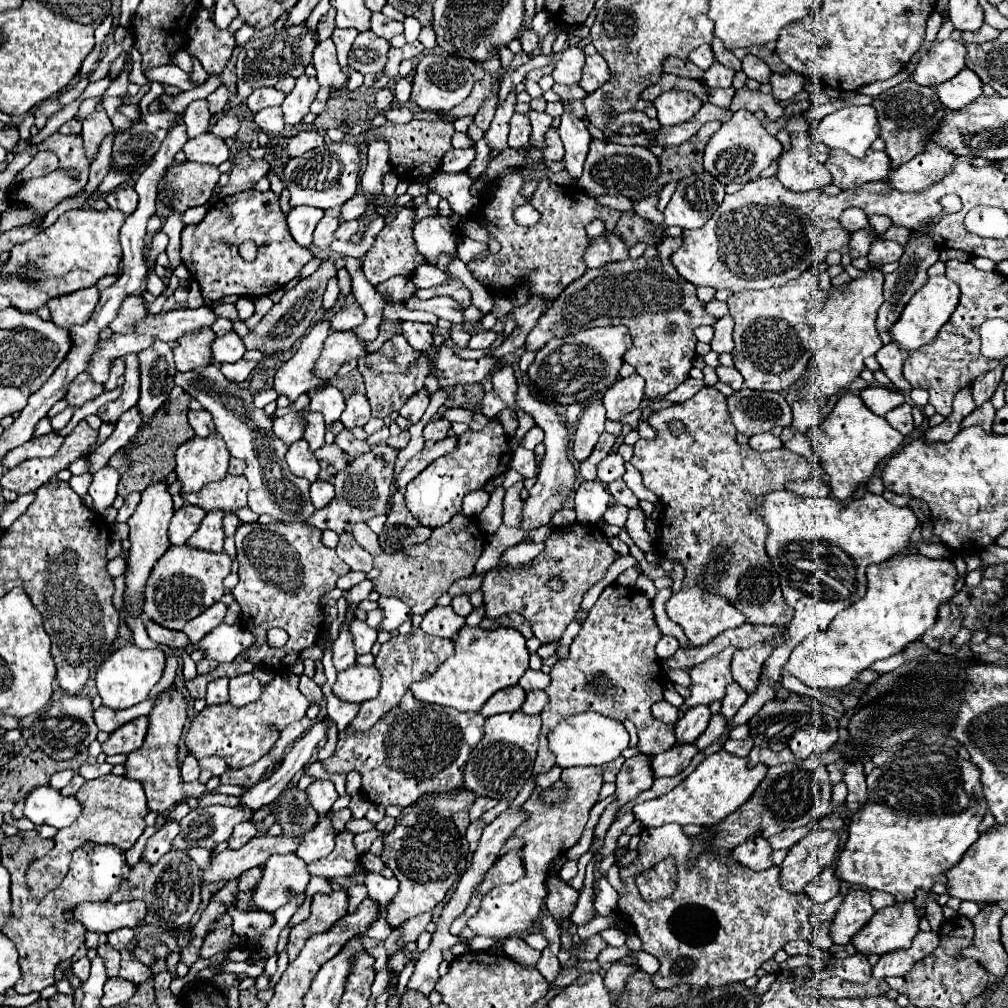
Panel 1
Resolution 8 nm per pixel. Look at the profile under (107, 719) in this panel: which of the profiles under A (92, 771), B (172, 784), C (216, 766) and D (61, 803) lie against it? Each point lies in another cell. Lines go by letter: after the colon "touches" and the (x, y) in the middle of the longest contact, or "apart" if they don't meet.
A: apart
B: touches (151, 707)
C: apart
D: apart

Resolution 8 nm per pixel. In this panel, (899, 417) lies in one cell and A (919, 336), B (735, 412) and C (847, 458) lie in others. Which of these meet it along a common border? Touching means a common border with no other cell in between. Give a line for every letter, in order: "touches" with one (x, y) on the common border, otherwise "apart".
A: apart
B: apart
C: touches (893, 426)

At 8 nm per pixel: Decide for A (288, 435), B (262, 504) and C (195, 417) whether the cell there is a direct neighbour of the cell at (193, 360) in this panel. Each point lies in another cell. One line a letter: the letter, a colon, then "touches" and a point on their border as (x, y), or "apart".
A: apart
B: touches (194, 369)
C: apart

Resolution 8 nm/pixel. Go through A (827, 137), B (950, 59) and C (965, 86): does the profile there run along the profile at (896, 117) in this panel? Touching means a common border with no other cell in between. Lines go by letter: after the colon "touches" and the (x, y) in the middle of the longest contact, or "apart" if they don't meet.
A: touches (877, 119)
B: touches (921, 83)
C: touches (939, 98)

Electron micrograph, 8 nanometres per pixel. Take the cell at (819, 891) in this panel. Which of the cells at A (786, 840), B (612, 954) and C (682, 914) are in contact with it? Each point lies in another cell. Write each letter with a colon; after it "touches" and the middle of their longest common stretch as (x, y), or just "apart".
A: apart
B: apart
C: touches (810, 897)

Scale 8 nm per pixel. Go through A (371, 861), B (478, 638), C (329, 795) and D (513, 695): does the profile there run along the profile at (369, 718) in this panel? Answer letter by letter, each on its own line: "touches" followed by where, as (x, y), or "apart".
A: apart
B: touches (436, 668)
C: apart
D: apart

